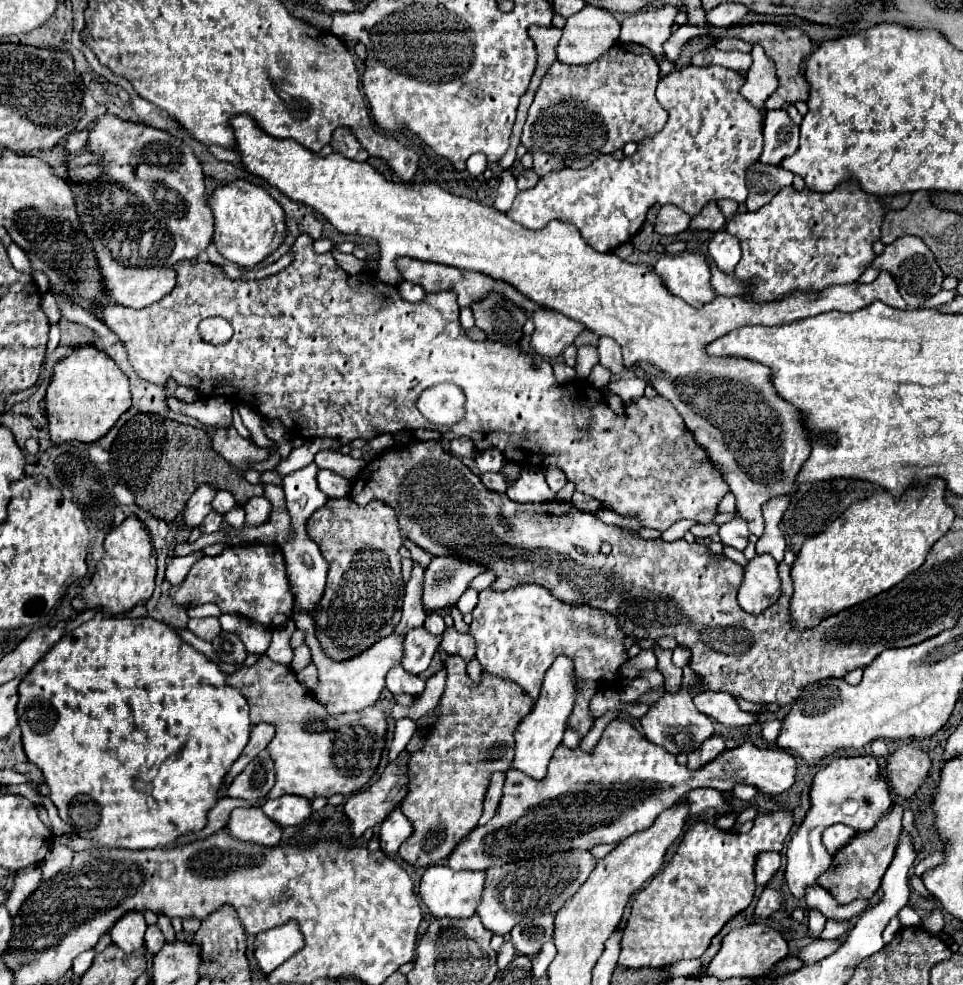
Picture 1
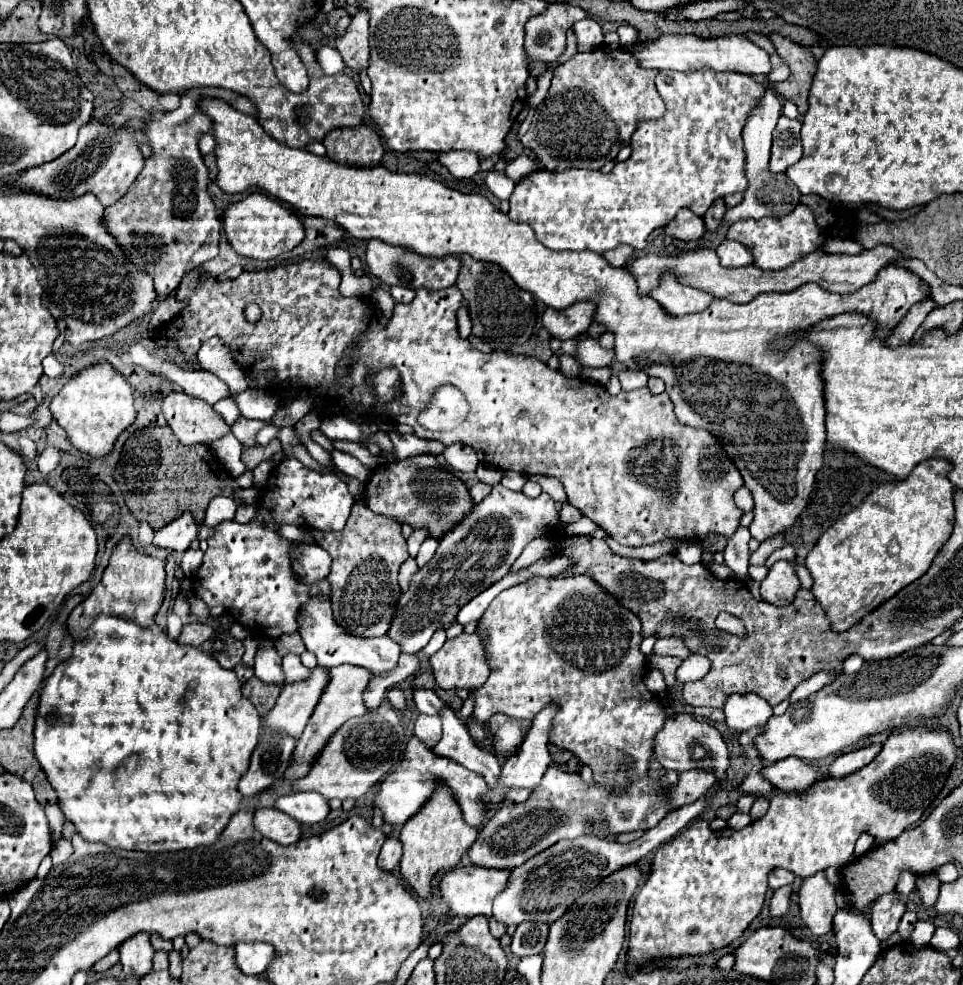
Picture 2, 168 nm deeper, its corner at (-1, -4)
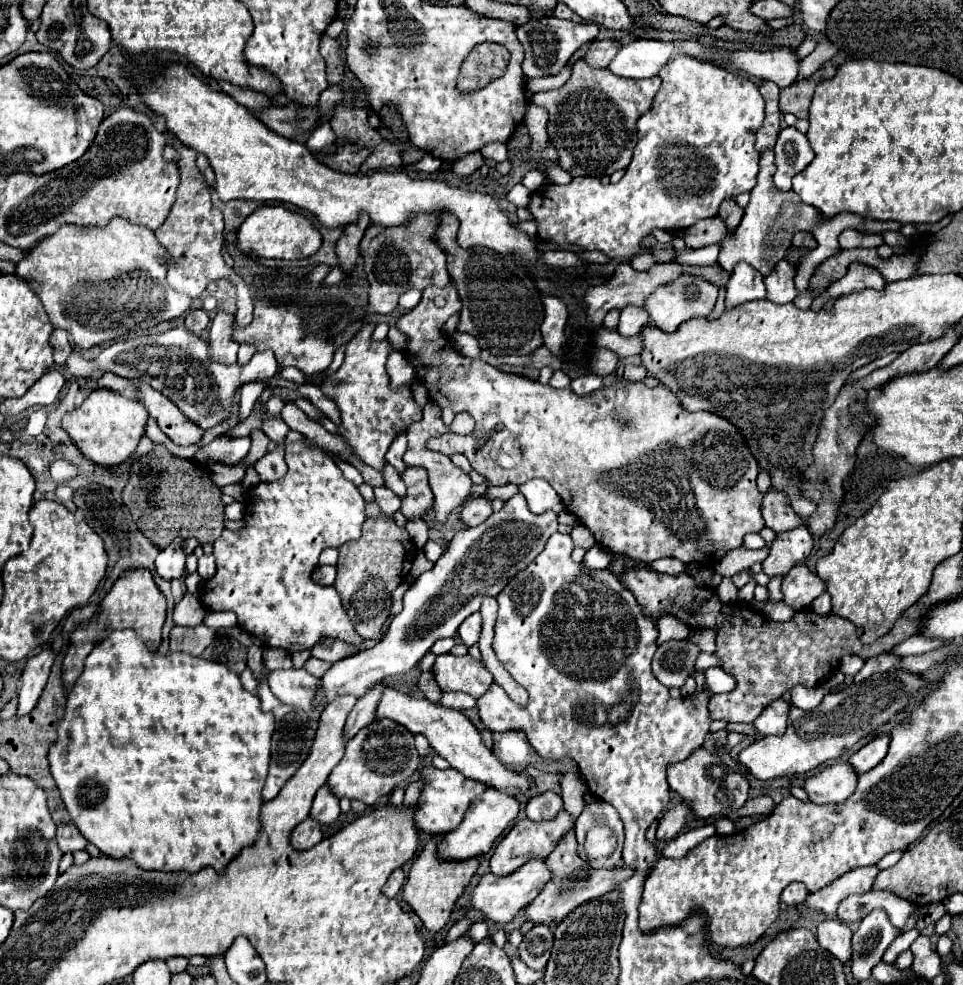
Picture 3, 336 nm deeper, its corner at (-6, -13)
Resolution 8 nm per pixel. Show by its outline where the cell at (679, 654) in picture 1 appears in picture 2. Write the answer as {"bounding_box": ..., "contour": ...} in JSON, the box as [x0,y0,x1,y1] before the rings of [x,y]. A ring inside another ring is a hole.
{"bounding_box":[677,656,711,682],"contour":[[[689,656],[677,670],[677,680],[679,682],[695,682],[701,680],[707,672],[711,670],[711,660],[707,656]]]}

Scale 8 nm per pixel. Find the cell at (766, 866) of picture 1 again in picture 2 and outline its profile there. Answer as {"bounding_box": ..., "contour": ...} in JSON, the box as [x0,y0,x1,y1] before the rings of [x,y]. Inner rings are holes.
{"bounding_box":[769,868,795,890],"contour":[[[777,868],[777,870],[773,870],[769,874],[769,888],[777,890],[777,888],[781,888],[785,884],[793,884],[793,880],[795,880],[795,874],[793,872],[783,870],[783,868]]]}

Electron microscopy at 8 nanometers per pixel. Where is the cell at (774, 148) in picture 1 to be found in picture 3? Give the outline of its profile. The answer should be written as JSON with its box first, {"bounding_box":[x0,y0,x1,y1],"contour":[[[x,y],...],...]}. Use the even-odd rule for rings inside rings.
{"bounding_box":[774,127,814,191],"contour":[[[786,127],[780,131],[774,153],[776,153],[774,185],[782,191],[788,191],[792,189],[792,177],[798,175],[814,159],[814,153],[808,145],[806,135],[800,133],[796,127]]]}

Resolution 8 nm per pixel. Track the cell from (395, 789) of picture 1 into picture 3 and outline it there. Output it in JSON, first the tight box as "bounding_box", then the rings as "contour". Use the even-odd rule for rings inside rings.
{"bounding_box":[416,765,484,833],"contour":[[[426,765],[420,769],[420,779],[424,781],[424,787],[420,791],[420,805],[416,809],[416,827],[422,829],[424,833],[444,833],[444,831],[454,831],[456,825],[462,823],[464,813],[468,809],[468,803],[478,797],[484,791],[484,783],[474,781],[464,777],[456,769],[438,769],[434,765]]]}

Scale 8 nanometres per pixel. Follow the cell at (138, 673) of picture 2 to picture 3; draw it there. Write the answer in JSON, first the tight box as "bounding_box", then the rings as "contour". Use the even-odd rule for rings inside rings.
{"bounding_box":[48,629,274,871],"contour":[[[116,629],[112,631],[104,641],[100,641],[92,651],[90,655],[84,659],[84,671],[82,675],[78,677],[78,681],[74,683],[72,691],[68,693],[68,715],[70,711],[74,709],[82,709],[82,719],[68,719],[68,733],[66,735],[60,735],[60,739],[56,743],[50,745],[50,751],[48,751],[48,761],[50,761],[50,773],[62,793],[62,801],[72,817],[72,823],[80,829],[80,833],[92,843],[96,845],[104,855],[110,855],[110,857],[128,857],[132,859],[140,869],[158,869],[158,871],[196,871],[200,867],[214,867],[216,871],[224,871],[224,867],[240,853],[240,849],[248,847],[252,841],[256,841],[258,837],[258,829],[260,829],[260,823],[258,823],[258,813],[260,813],[260,805],[262,805],[262,797],[260,797],[260,785],[264,785],[264,777],[268,773],[268,761],[270,761],[270,737],[272,737],[272,731],[274,731],[274,717],[272,713],[264,713],[260,711],[260,701],[256,695],[248,693],[242,685],[240,685],[240,677],[232,671],[226,669],[226,665],[222,663],[214,663],[214,661],[206,661],[204,657],[192,657],[192,655],[186,655],[186,653],[166,653],[166,655],[160,655],[158,651],[150,651],[144,641],[140,641],[138,633],[134,629]]]}

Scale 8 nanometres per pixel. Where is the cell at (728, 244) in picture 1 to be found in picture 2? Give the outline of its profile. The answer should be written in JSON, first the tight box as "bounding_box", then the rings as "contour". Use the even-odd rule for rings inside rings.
{"bounding_box":[717,240,753,268],"contour":[[[723,240],[721,246],[717,248],[717,254],[719,254],[721,264],[725,268],[745,268],[745,266],[753,264],[751,252],[747,252],[747,248],[743,244],[739,244],[739,242]]]}

